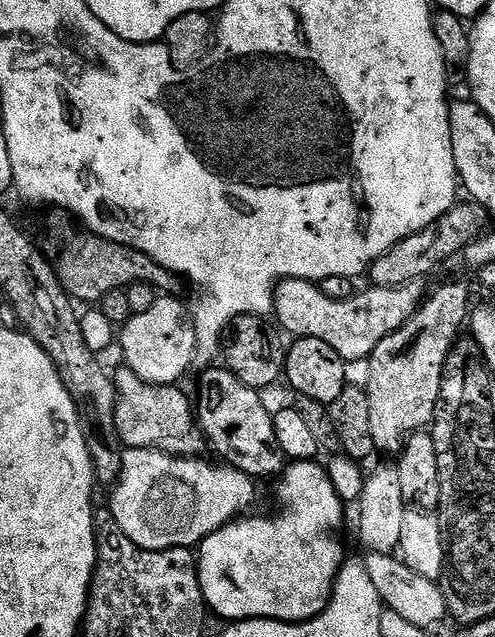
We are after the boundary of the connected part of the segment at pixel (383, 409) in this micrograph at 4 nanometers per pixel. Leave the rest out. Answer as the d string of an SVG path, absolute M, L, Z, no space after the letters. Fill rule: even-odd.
M442 283L400 329L396 329L370 354L370 380L364 383L368 397L368 426L372 429L372 441L375 452L387 451L392 457L398 457L406 446L406 440L416 431L429 428L434 421L434 411L438 407L442 374L446 368L446 359L455 346L454 338L458 330L463 330L472 310L470 291L462 283Z

